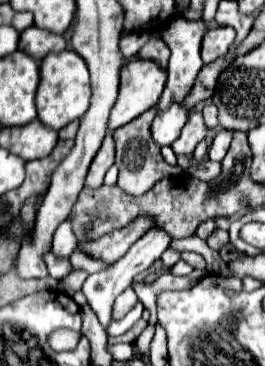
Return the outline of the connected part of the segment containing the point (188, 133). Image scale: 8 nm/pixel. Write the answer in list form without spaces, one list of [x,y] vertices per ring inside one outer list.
[[[192,112],[188,116],[188,122],[184,124],[182,128],[182,134],[180,138],[172,144],[172,150],[180,156],[192,156],[194,148],[206,138],[208,134],[208,128],[204,126],[204,120],[202,120],[202,112]]]

